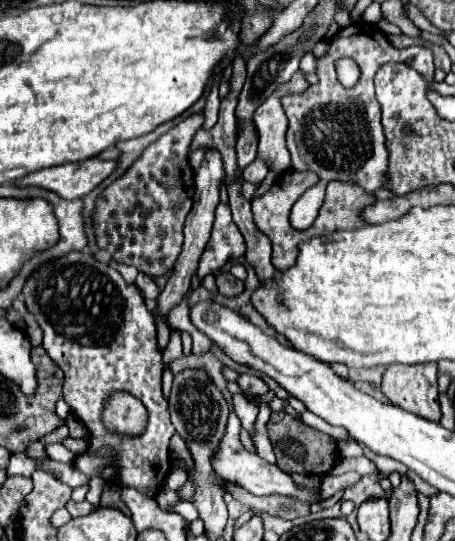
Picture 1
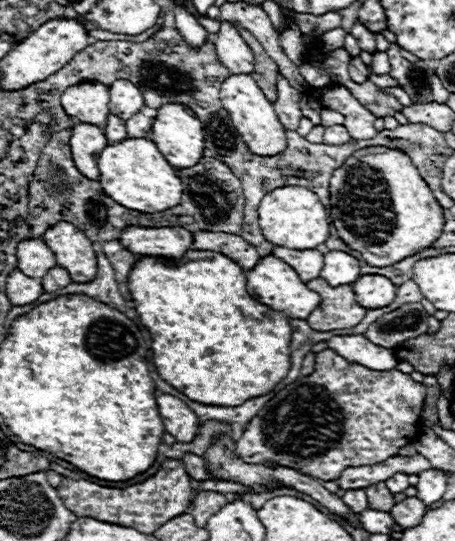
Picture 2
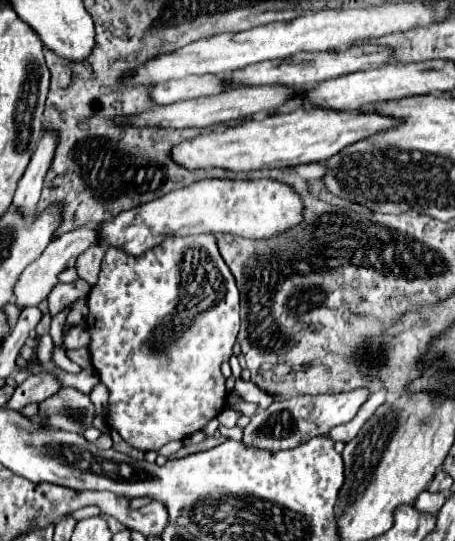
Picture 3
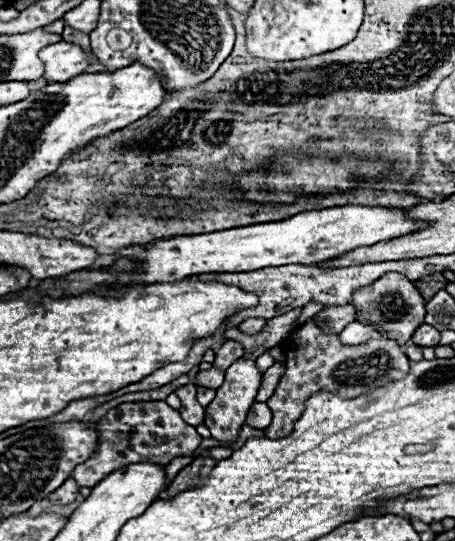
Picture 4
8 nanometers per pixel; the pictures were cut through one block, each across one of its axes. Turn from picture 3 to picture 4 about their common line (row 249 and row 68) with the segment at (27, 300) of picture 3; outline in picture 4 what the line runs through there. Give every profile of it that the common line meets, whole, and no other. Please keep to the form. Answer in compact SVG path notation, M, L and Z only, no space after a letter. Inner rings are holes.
M58 42L40 50L40 60L46 64L44 76L48 82L68 82L74 76L86 72L90 66L90 54L78 44Z

